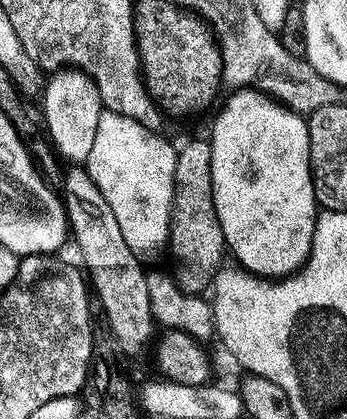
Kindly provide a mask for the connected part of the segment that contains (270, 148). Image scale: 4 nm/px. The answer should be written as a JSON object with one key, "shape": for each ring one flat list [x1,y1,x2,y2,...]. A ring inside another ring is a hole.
{"shape":[[245,88,233,92,233,96,224,105,224,110,216,119,216,126,212,129,210,144,213,153,213,197,216,200,217,215,221,221,222,231,225,232,225,243,231,256,236,256,239,266,265,279,287,279,300,272,308,262,308,256,312,253,312,244,316,234,316,219,318,206,316,204,316,192,312,182,312,168,310,167,310,135,308,134,308,122,303,116,288,109,267,93,259,89]]}

